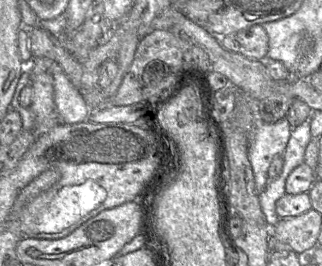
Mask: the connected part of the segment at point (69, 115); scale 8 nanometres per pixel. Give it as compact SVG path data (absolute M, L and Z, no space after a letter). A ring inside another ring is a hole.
M55 61L49 70L54 80L54 101L60 122L74 124L88 121L90 109L81 91L71 83Z

